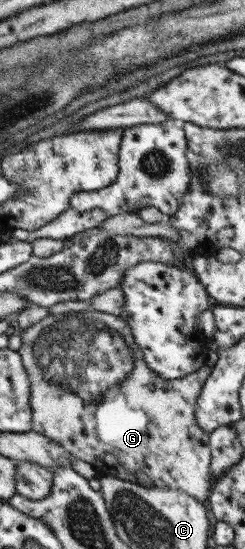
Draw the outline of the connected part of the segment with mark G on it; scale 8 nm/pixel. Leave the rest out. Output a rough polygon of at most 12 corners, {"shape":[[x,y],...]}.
{"shape":[[119,315],[18,333],[32,431],[201,503],[211,367],[172,381]]}

